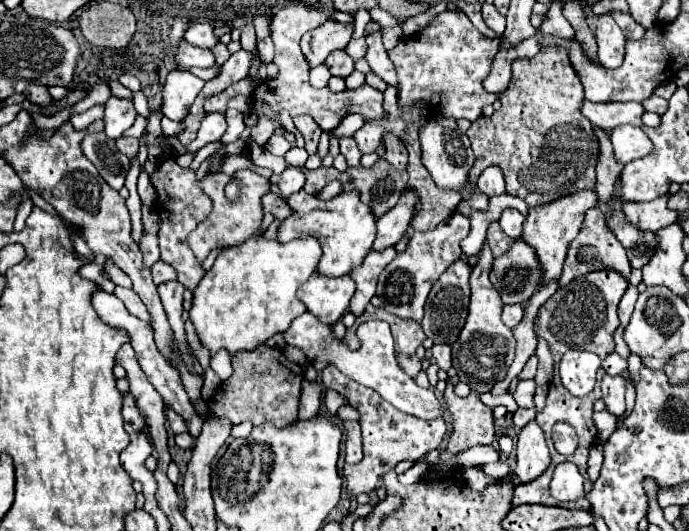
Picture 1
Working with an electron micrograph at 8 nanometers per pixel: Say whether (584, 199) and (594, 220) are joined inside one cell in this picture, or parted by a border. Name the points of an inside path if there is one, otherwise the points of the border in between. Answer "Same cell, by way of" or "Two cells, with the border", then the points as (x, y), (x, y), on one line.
Two cells, with the border (560, 279), (562, 269), (567, 257), (569, 244), (579, 235), (583, 220), (585, 219), (585, 214), (590, 209), (597, 207)

